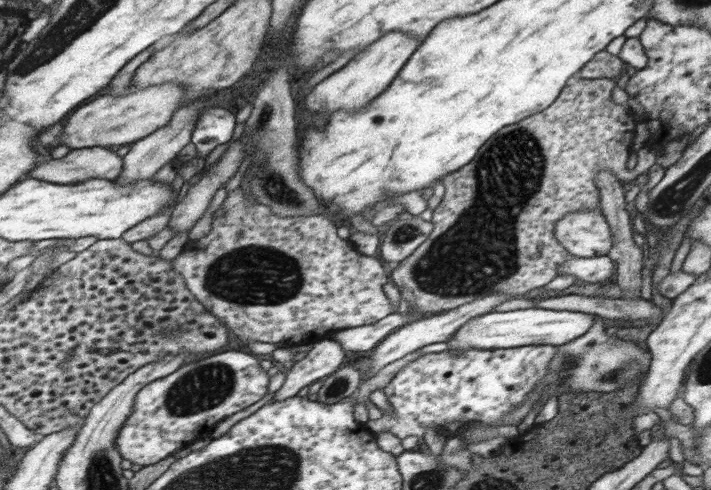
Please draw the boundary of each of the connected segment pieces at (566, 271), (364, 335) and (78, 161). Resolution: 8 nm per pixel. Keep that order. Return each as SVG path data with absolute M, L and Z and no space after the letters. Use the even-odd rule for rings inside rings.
M606 254L594 258L573 257L558 268L558 275L572 275L578 280L588 282L606 282L616 270L615 262Z
M392 313L374 324L339 330L333 339L342 346L345 352L350 350L350 352L366 354L372 352L373 348L376 348L376 345L389 334L408 323L412 323L412 316L409 314Z
M92 147L72 149L60 159L42 161L28 176L52 183L78 184L88 179L116 179L122 172L123 160L116 149Z

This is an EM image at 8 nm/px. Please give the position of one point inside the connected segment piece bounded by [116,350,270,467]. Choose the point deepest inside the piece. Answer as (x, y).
(170, 412)

